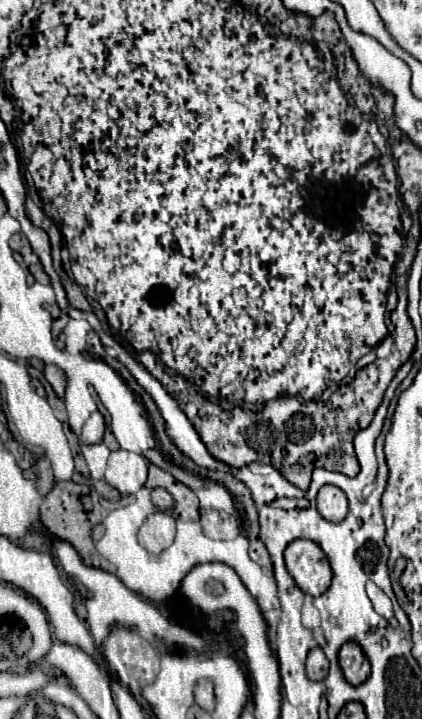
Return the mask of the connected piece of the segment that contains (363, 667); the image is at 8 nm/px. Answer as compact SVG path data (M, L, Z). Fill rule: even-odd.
M346 642L340 648L340 668L350 684L362 684L370 674L370 662L358 642Z

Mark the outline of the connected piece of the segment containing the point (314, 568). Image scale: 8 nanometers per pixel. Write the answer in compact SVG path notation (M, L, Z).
M294 540L284 550L290 576L310 596L320 596L332 582L332 568L324 550L312 540Z

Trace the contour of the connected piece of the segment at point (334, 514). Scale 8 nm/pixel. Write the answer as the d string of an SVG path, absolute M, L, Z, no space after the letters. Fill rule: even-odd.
M322 486L316 496L316 502L318 512L330 522L340 522L348 512L348 500L344 492L336 486Z

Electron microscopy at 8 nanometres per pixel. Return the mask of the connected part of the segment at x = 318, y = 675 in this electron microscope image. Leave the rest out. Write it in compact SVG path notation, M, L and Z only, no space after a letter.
M314 648L306 660L306 674L310 680L324 680L328 676L328 658L324 656L322 648Z

